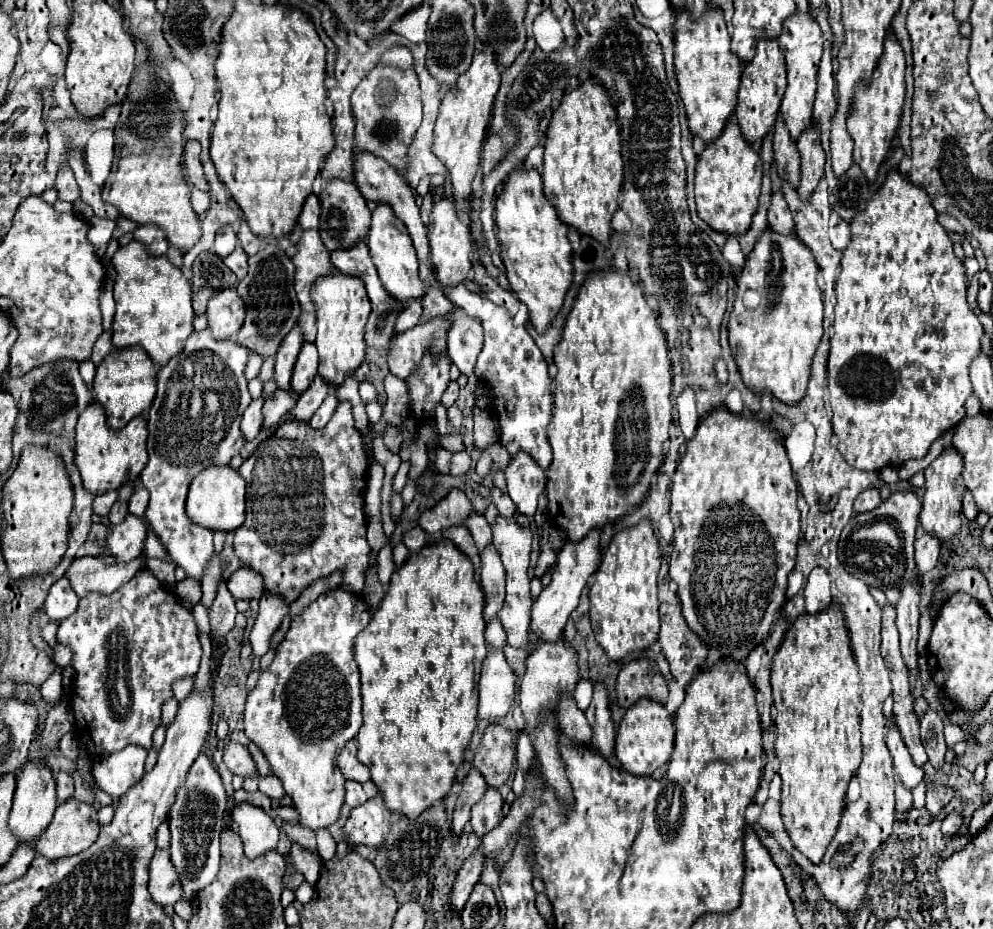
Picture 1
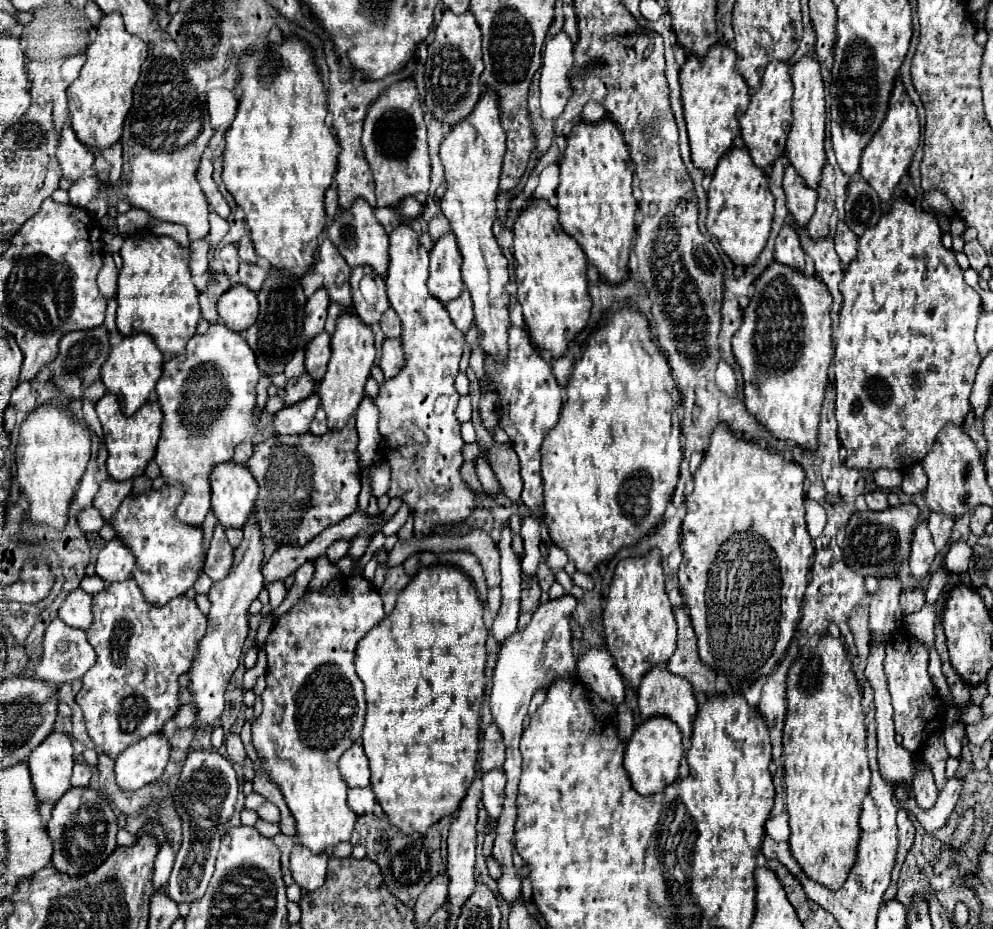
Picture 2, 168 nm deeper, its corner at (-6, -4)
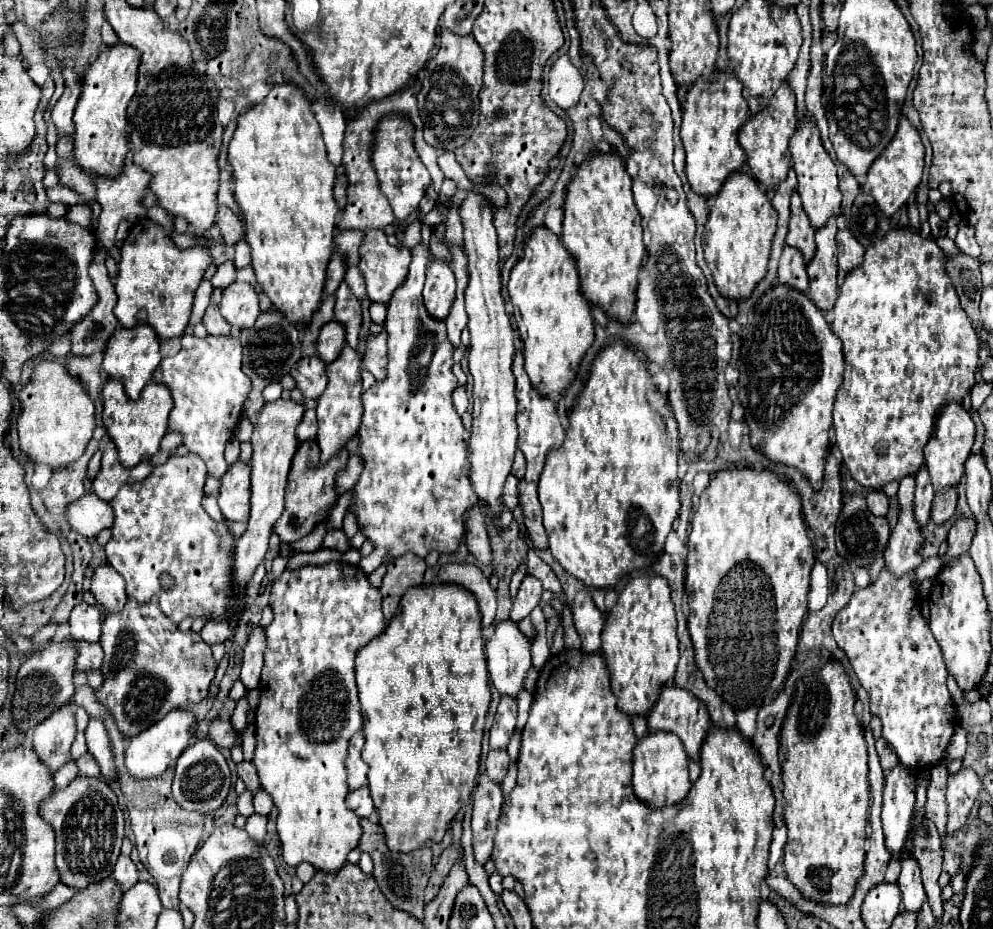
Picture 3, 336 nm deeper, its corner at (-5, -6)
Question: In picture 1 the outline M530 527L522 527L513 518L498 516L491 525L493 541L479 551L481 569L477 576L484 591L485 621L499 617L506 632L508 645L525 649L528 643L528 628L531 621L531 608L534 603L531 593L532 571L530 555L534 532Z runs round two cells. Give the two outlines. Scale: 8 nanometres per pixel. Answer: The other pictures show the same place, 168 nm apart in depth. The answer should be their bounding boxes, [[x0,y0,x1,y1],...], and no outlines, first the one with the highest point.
[[491,516,534,649],[477,542,506,621]]

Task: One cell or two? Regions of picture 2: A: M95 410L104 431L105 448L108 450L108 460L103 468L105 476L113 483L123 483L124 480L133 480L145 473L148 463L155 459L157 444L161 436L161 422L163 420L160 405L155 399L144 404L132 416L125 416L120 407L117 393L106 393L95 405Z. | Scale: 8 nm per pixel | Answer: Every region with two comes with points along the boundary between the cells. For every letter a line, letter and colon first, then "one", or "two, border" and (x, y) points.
A: one

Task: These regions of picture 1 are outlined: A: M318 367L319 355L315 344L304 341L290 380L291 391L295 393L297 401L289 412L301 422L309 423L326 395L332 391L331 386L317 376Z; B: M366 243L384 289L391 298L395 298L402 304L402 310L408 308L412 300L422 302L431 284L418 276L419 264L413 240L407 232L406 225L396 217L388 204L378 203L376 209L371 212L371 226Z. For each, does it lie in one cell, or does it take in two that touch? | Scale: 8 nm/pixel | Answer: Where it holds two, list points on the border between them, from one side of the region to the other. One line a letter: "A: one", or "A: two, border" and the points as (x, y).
A: two, border (316, 376), (308, 387), (296, 396)
B: one

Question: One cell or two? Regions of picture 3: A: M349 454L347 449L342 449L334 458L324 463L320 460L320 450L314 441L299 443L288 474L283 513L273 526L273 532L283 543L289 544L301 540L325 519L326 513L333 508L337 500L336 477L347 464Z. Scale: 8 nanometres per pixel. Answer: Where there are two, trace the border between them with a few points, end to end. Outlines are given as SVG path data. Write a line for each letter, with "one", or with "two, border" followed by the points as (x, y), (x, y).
A: one

